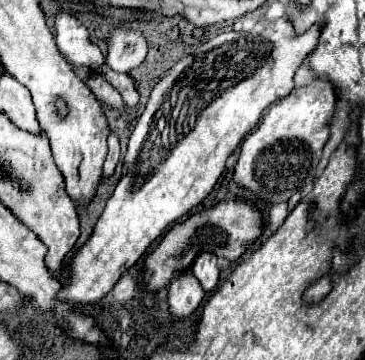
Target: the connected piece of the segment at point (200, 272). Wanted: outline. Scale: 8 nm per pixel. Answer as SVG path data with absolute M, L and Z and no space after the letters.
M202 253L196 257L194 265L190 267L192 275L200 281L204 291L214 291L220 279L220 271L216 267L216 255L212 253Z

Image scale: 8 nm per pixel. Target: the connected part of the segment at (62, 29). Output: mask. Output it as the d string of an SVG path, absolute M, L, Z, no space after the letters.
M58 11L54 17L56 45L62 55L74 65L102 65L104 55L98 45L88 39L86 27L68 11Z

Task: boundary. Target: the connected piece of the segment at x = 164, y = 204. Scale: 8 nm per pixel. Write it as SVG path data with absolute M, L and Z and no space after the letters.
M280 17L274 23L258 21L252 31L224 31L202 43L196 53L182 57L158 81L130 135L122 177L112 197L106 201L90 239L68 259L64 267L64 283L56 295L60 301L68 305L98 303L118 283L122 273L144 255L148 245L158 235L168 231L180 217L206 199L222 175L226 159L258 125L262 111L278 101L280 95L288 95L294 89L294 71L318 43L318 33L320 27L314 25L304 35L296 37L294 27L286 17Z

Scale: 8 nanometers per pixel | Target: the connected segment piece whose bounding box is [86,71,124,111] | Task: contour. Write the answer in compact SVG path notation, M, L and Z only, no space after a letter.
M92 71L86 79L86 85L92 89L92 93L98 97L98 101L102 101L106 107L114 109L114 111L122 111L124 109L124 101L122 95L96 71Z

